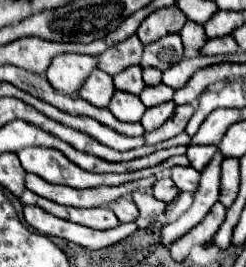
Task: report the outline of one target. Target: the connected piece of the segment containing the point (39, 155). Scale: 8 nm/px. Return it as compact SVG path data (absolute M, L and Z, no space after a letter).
M25 148L25 150L19 152L17 156L19 156L21 166L25 168L25 172L37 174L37 176L41 176L43 180L47 180L47 182L51 182L51 184L65 184L65 186L71 186L71 188L119 186L119 184L125 184L125 182L131 182L131 180L139 180L139 178L153 176L153 174L165 170L165 168L173 168L173 166L189 166L187 156L173 156L173 158L165 160L163 164L157 164L157 166L153 166L153 168L145 168L145 170L137 170L137 172L125 172L125 174L93 174L93 172L87 172L87 170L79 168L77 164L71 164L71 160L67 160L61 152L55 152L53 148Z

